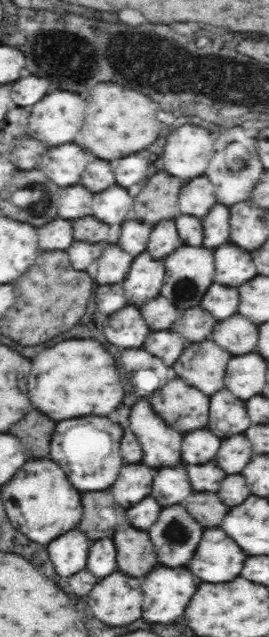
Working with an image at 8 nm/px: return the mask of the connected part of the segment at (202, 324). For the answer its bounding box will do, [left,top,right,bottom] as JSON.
[171,308,215,342]

